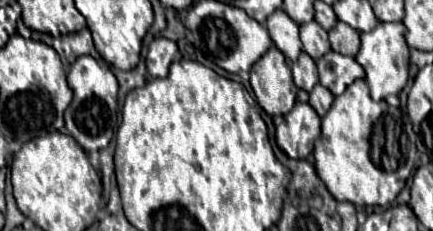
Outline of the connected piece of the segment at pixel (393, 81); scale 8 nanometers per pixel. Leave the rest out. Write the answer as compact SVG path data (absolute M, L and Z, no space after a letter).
M379 23L375 29L361 33L361 47L357 53L357 63L365 69L365 81L371 89L371 97L381 101L389 95L397 95L409 77L409 47L405 43L403 23Z

